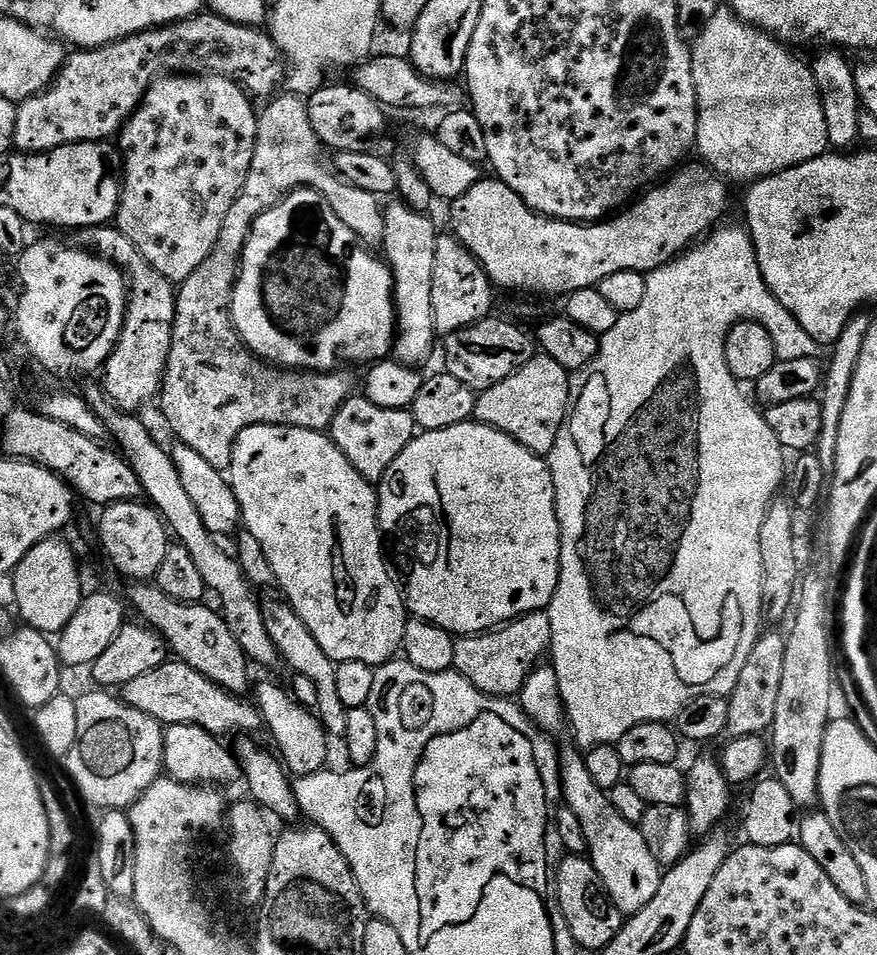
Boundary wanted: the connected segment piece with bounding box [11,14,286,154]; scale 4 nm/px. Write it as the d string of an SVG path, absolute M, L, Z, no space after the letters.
M201 14L199 16L191 16L189 20L183 20L177 24L169 24L167 28L149 28L147 32L140 32L137 36L128 36L124 40L119 40L113 44L107 44L101 48L89 48L87 50L76 50L65 59L64 66L60 73L56 75L52 81L52 87L47 88L44 92L39 92L31 99L23 101L17 110L17 126L11 136L11 143L14 145L15 151L20 154L31 154L34 152L49 152L58 146L66 146L67 144L81 144L83 140L103 140L111 141L113 137L123 128L124 123L130 119L136 112L136 107L140 105L152 81L165 74L219 74L227 76L236 81L245 92L253 97L264 96L263 98L272 98L281 91L282 85L286 80L286 61L284 56L278 50L278 46L274 43L271 35L267 31L260 28L251 28L250 26L242 26L230 22L226 18L215 14Z

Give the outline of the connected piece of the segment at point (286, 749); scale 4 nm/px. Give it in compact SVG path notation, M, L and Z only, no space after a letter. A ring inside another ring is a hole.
M260 684L254 697L256 709L260 711L263 727L268 728L272 740L276 743L278 753L285 769L293 777L309 776L315 772L325 771L328 760L328 743L330 737L322 726L319 715L311 708L303 708L290 695L287 687L279 688L276 684Z

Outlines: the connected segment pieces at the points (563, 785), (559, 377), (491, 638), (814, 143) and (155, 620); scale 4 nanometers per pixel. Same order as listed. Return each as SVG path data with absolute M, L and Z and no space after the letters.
M575 747L559 753L560 757L560 787L564 792L563 803L582 822L582 830L586 834L588 850L587 859L592 861L594 870L598 870L598 878L606 886L614 906L624 913L625 917L634 916L654 894L658 894L658 886L662 869L660 863L650 854L650 846L646 846L639 827L626 822L618 810L614 810L609 793L599 788L590 778L590 770L586 770L584 756Z
M537 354L526 366L522 366L510 378L494 386L483 389L476 397L477 424L489 424L492 428L502 430L513 436L526 450L547 457L552 451L564 421L568 419L572 398L572 381L570 373L558 366L554 358Z
M547 611L531 612L510 621L491 632L482 632L478 636L461 636L454 646L453 669L462 674L482 694L519 697L526 678L549 655L552 647L552 627Z
M721 10L700 31L690 51L696 109L700 115L695 151L700 152L704 159L701 161L715 175L727 178L733 185L751 186L757 180L796 168L829 151L826 118L822 115L822 102L811 67L805 61L803 64L792 53L795 51L789 50L776 37L740 20L731 10Z
M132 582L127 585L128 600L132 608L141 616L139 619L151 631L157 632L168 646L168 651L179 663L198 670L218 686L233 694L244 694L248 688L248 655L234 642L234 634L226 626L223 616L215 607L207 608L207 603L187 604L175 600L172 596L162 594L154 582Z

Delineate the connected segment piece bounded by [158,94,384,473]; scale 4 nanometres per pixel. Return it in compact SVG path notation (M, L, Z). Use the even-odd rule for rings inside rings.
M280 94L275 98L269 99L268 104L257 115L258 134L254 142L254 158L250 162L250 174L246 174L246 186L242 186L242 194L238 194L238 198L234 202L234 206L230 206L229 212L226 213L226 222L222 222L222 234L218 234L218 242L214 246L214 250L206 258L206 262L202 262L202 266L198 266L198 270L194 270L194 274L190 274L190 278L186 278L184 283L179 285L176 294L176 320L172 324L172 349L168 355L168 365L164 371L164 387L160 389L158 397L158 405L164 411L164 420L172 427L172 432L176 435L175 439L179 443L190 446L190 450L195 450L201 458L206 458L206 462L210 462L210 466L217 468L219 472L227 473L232 466L232 447L238 438L238 434L242 434L242 430L246 430L250 426L258 426L259 424L285 424L287 428L305 428L306 430L314 430L315 432L324 432L331 429L334 422L334 414L338 414L338 410L348 399L354 394L352 388L351 371L337 370L334 372L310 372L307 370L285 370L279 366L273 366L244 345L244 339L238 334L238 330L232 321L232 289L236 286L236 278L240 267L240 257L244 255L244 247L248 241L248 235L252 232L252 223L256 221L256 217L266 209L274 207L280 203L285 196L289 196L291 192L295 192L297 188L312 188L318 194L322 194L326 198L326 202L330 202L330 206L334 210L334 214L338 214L338 218L342 218L342 222L346 222L346 226L354 232L361 244L365 246L383 245L384 243L384 208L382 207L381 197L370 194L366 190L360 190L358 186L354 186L348 180L345 180L335 167L328 168L324 163L329 163L330 156L323 144L320 143L318 134L314 134L314 126L310 126L310 114L308 113L307 103L299 95L296 94Z

